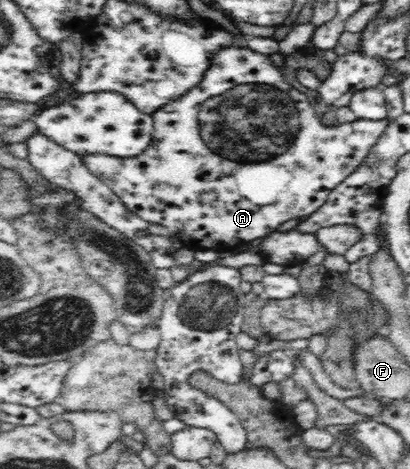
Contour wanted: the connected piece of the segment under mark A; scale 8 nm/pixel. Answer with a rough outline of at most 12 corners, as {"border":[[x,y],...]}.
{"border":[[213,52],[140,155],[82,161],[222,259],[309,216],[389,120],[328,131],[269,56]]}

